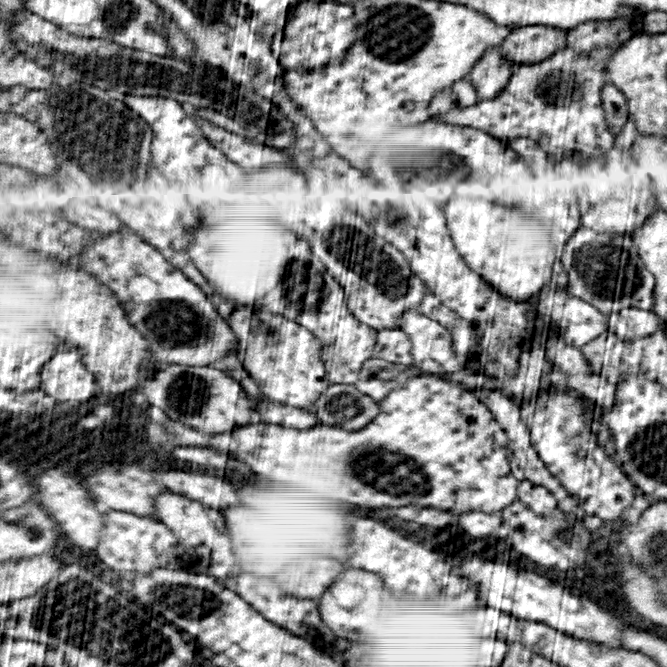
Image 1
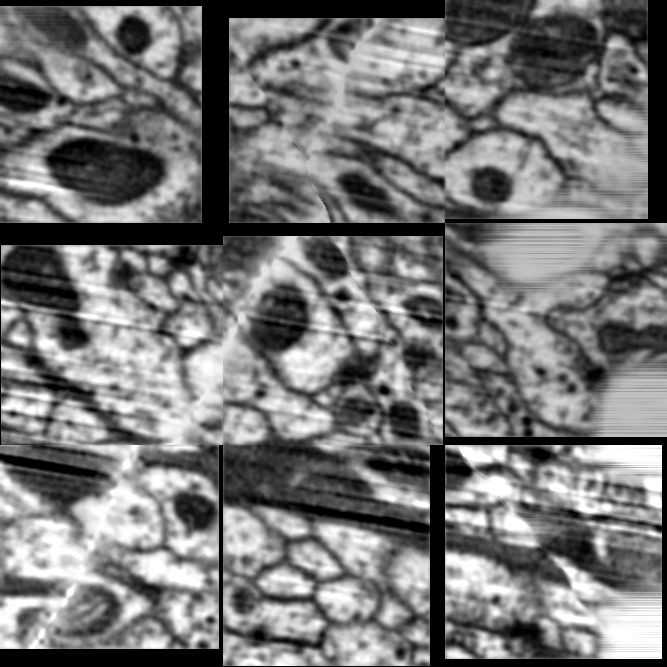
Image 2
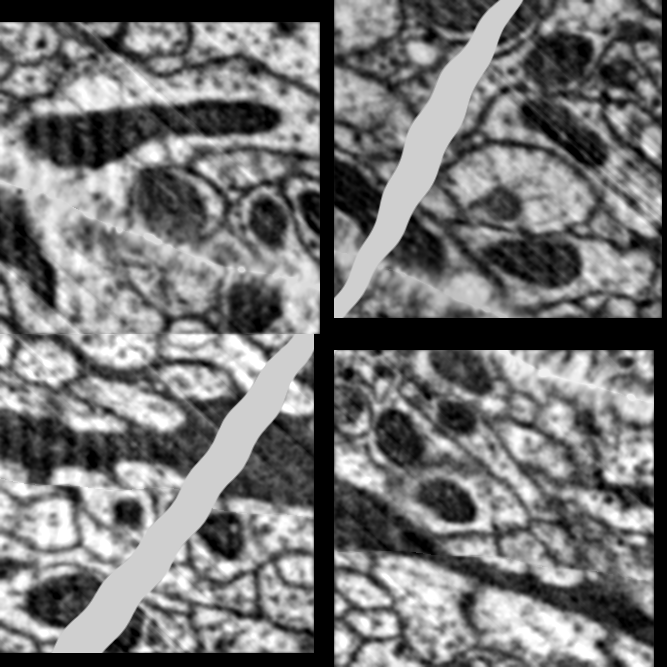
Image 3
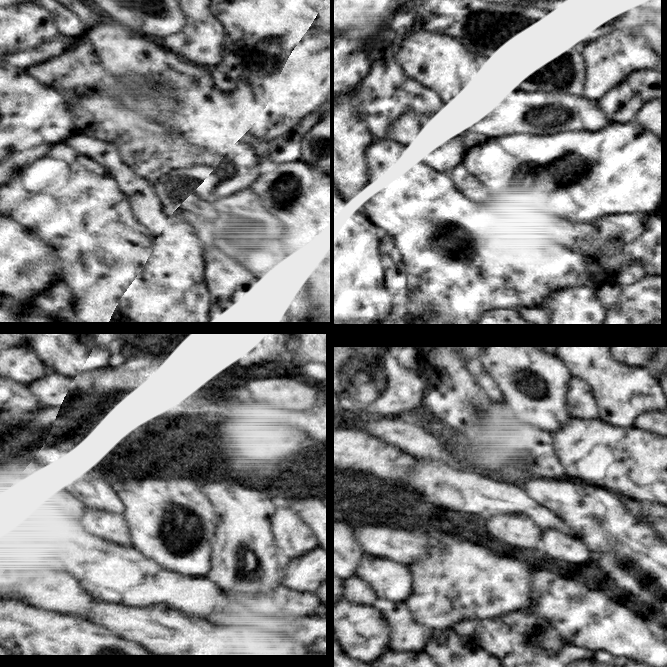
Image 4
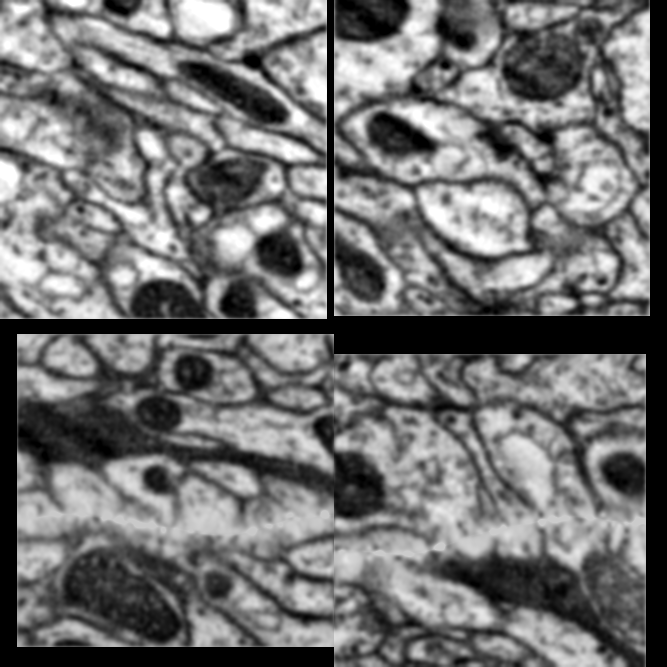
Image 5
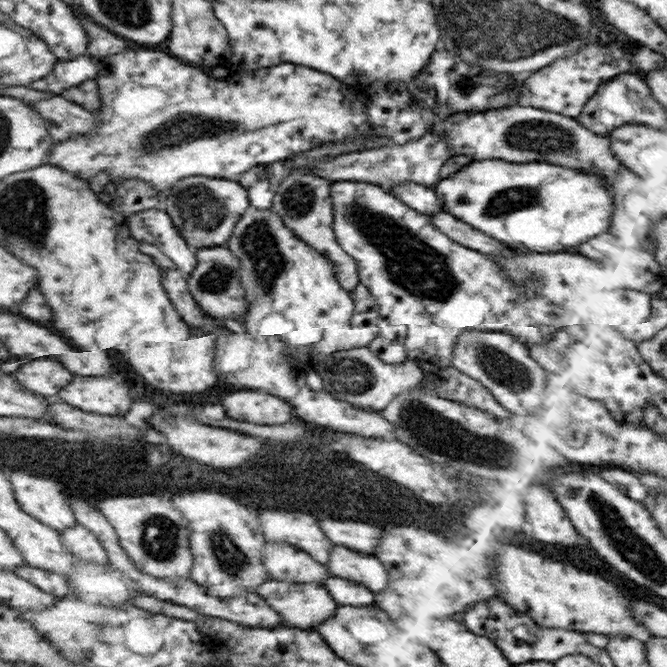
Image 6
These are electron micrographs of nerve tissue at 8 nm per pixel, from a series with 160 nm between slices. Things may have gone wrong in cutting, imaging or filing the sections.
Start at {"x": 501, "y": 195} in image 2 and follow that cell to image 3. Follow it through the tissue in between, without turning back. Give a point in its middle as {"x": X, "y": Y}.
{"x": 523, "y": 190}

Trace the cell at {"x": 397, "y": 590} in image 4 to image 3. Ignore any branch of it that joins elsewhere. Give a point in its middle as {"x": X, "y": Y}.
{"x": 364, "y": 592}

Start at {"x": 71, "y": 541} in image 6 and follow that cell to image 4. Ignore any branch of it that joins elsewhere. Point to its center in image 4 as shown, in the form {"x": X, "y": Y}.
{"x": 107, "y": 525}

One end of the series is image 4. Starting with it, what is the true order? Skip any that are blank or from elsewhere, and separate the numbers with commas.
4, 6, 3, 2, 5, 1

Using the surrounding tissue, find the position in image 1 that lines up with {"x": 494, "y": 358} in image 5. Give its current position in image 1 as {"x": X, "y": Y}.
{"x": 534, "y": 337}

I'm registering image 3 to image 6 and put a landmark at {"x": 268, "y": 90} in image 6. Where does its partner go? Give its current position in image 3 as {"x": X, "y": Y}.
{"x": 219, "y": 80}

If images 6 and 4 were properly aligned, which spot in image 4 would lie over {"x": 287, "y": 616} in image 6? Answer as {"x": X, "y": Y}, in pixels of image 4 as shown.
{"x": 290, "y": 597}

